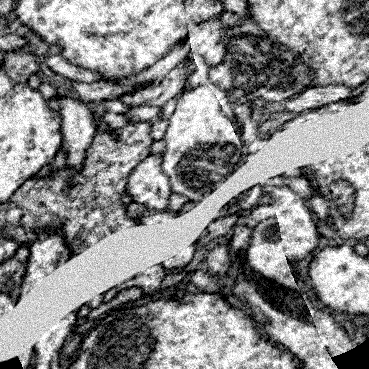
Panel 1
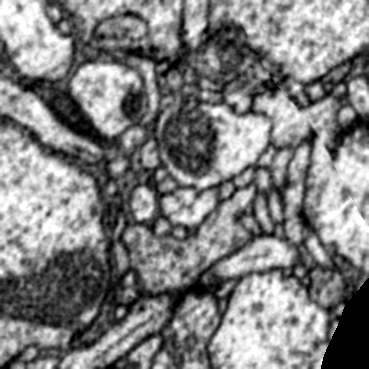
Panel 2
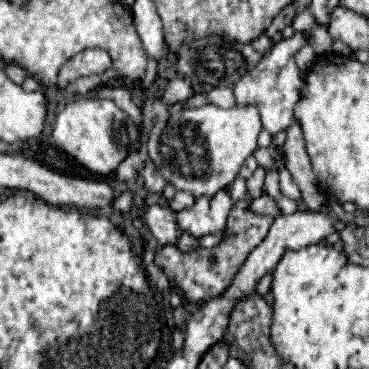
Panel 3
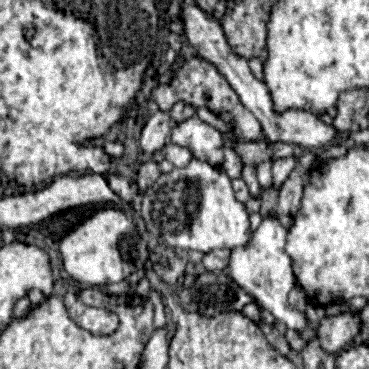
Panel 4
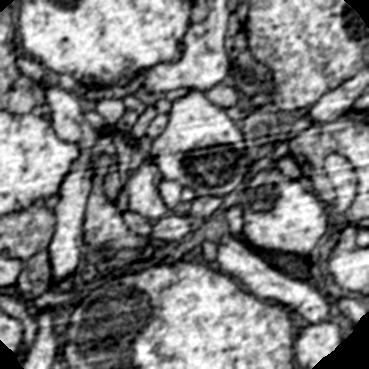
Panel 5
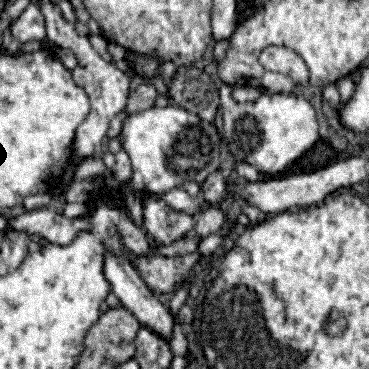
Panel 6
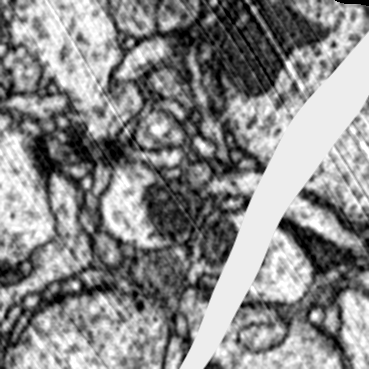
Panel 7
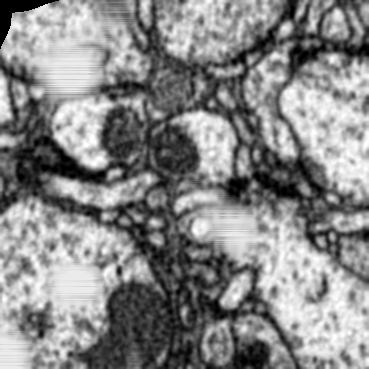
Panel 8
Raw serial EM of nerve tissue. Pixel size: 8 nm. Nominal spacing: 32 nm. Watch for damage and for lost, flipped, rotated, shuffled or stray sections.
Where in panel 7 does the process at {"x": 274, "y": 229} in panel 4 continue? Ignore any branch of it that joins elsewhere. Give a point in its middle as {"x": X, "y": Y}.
{"x": 71, "y": 250}

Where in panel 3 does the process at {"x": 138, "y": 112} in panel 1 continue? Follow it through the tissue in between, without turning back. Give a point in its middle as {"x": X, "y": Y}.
{"x": 262, "y": 157}

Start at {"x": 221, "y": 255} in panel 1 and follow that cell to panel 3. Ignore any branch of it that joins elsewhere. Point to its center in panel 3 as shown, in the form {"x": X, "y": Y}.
{"x": 122, "y": 205}

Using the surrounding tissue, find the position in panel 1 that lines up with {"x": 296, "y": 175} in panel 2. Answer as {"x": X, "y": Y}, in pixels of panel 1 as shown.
{"x": 148, "y": 80}

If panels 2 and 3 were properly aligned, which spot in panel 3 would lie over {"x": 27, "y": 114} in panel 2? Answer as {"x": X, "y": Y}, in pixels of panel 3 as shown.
{"x": 23, "y": 178}

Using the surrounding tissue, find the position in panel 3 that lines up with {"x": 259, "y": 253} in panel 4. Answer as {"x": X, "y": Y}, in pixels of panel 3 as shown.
{"x": 266, "y": 104}

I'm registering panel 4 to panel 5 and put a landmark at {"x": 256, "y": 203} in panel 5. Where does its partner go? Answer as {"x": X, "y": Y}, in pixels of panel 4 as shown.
{"x": 130, "y": 239}

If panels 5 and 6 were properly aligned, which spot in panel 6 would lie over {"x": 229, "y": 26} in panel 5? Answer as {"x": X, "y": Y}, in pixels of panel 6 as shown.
{"x": 96, "y": 46}

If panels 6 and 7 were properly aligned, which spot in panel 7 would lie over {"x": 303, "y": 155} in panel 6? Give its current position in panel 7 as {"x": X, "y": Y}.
{"x": 305, "y": 250}

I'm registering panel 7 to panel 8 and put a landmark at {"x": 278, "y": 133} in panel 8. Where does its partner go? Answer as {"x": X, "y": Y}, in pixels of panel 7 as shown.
{"x": 61, "y": 201}

